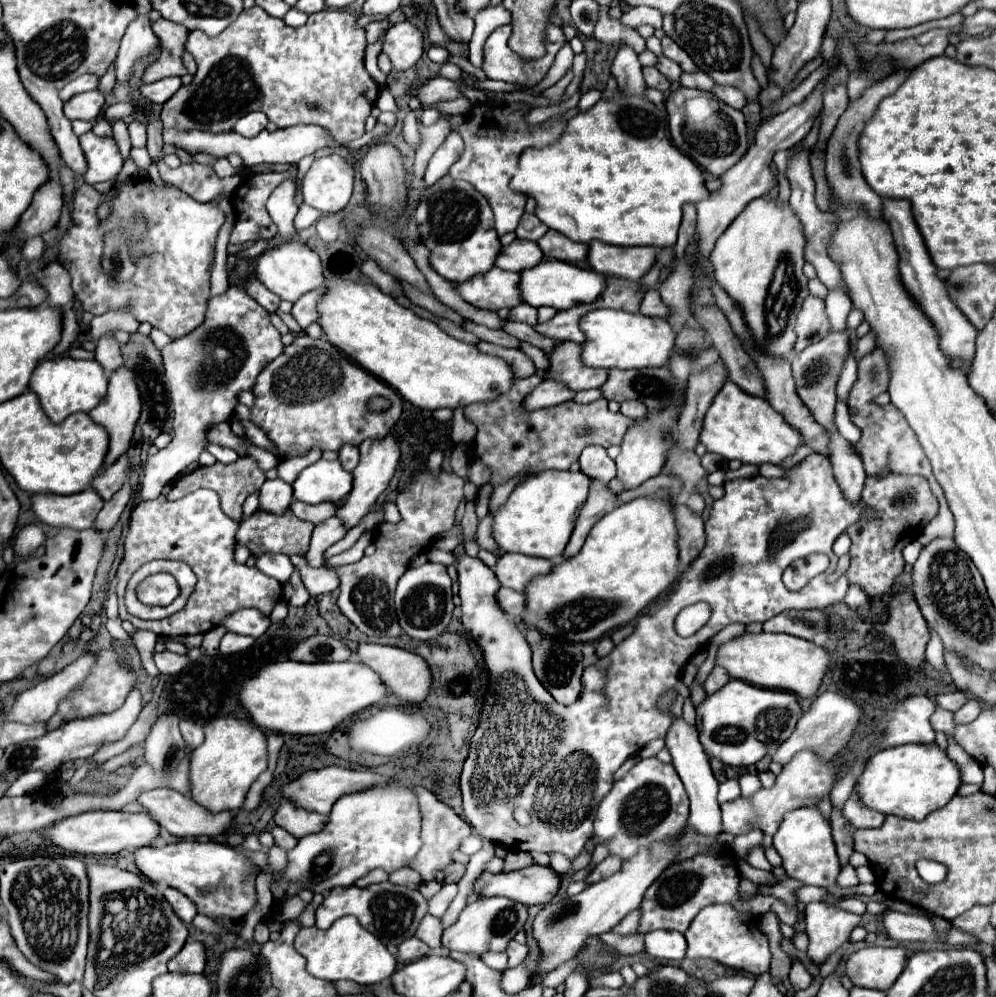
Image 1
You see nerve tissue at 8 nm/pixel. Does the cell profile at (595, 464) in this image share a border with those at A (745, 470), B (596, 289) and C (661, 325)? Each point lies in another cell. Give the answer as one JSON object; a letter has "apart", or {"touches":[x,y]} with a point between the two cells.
{"A":"apart","B":"apart","C":"apart"}

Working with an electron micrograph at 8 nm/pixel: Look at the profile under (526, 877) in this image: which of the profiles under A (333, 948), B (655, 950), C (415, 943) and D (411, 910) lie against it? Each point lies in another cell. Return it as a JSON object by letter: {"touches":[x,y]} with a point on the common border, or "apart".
{"A":"apart","B":"apart","C":"apart","D":"apart"}

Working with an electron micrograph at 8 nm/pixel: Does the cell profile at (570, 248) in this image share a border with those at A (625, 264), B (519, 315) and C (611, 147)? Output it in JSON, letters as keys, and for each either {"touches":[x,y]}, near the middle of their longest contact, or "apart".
{"A":{"touches":[586,253]},"B":"apart","C":{"touches":[567,237]}}

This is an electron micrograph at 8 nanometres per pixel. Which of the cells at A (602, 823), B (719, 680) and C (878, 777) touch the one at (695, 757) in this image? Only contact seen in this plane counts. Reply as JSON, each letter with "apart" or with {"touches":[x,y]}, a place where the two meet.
{"A":{"touches":[684,789]},"B":"apart","C":"apart"}

